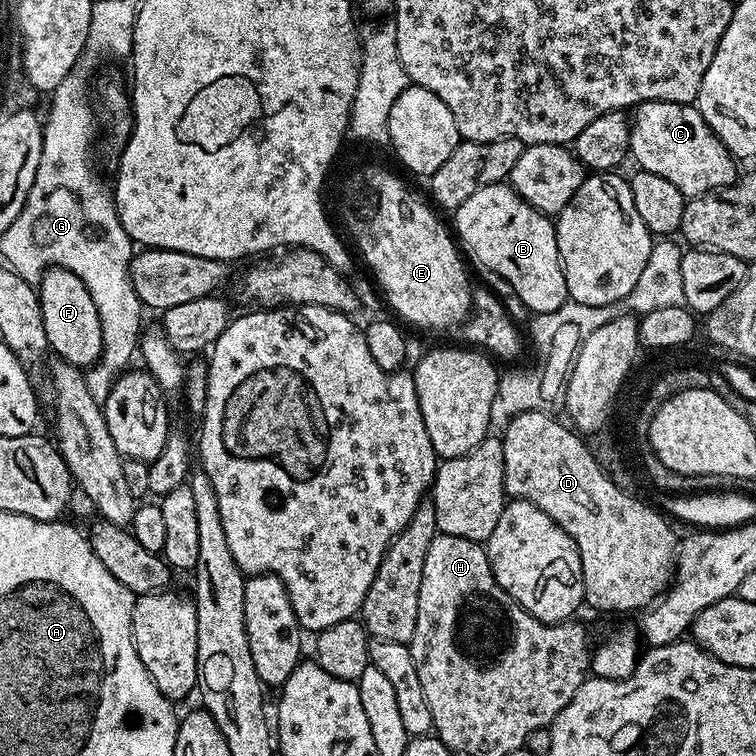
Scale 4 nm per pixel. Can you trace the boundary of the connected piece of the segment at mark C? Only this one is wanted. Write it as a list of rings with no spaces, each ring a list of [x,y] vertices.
[[[648,100],[644,104],[637,104],[630,116],[630,142],[628,151],[631,159],[637,160],[639,167],[650,174],[659,174],[674,186],[685,198],[700,196],[704,192],[712,192],[715,188],[727,188],[728,185],[737,183],[737,161],[722,146],[722,142],[706,126],[706,118],[702,118],[700,109],[695,103],[679,104],[678,102],[662,102],[661,100]]]

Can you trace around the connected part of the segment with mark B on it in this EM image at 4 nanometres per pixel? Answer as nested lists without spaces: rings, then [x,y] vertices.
[[[505,182],[494,186],[482,186],[482,190],[466,198],[466,202],[462,202],[462,206],[454,210],[454,216],[456,216],[454,232],[466,252],[466,247],[468,247],[467,255],[469,257],[472,255],[481,269],[489,268],[514,286],[515,293],[522,298],[529,313],[537,314],[558,310],[568,300],[566,278],[558,254],[558,238],[553,217],[544,216],[538,210],[534,210],[534,206],[530,206],[530,202],[522,199],[513,190],[511,184]]]

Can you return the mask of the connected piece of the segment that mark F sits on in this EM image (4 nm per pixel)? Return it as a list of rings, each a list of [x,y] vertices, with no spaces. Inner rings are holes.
[[[50,268],[40,277],[38,291],[49,349],[75,368],[91,368],[102,354],[102,322],[82,278],[65,268]]]

